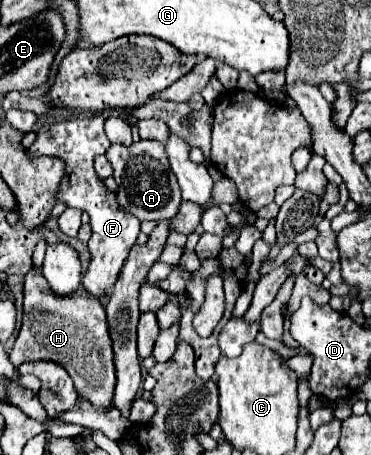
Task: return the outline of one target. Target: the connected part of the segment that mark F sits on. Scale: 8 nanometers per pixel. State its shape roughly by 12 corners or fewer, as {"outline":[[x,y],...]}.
{"outline":[[102,114],[40,124],[30,158],[66,164],[56,202],[90,216],[82,284],[104,298],[140,220],[94,170]]}

